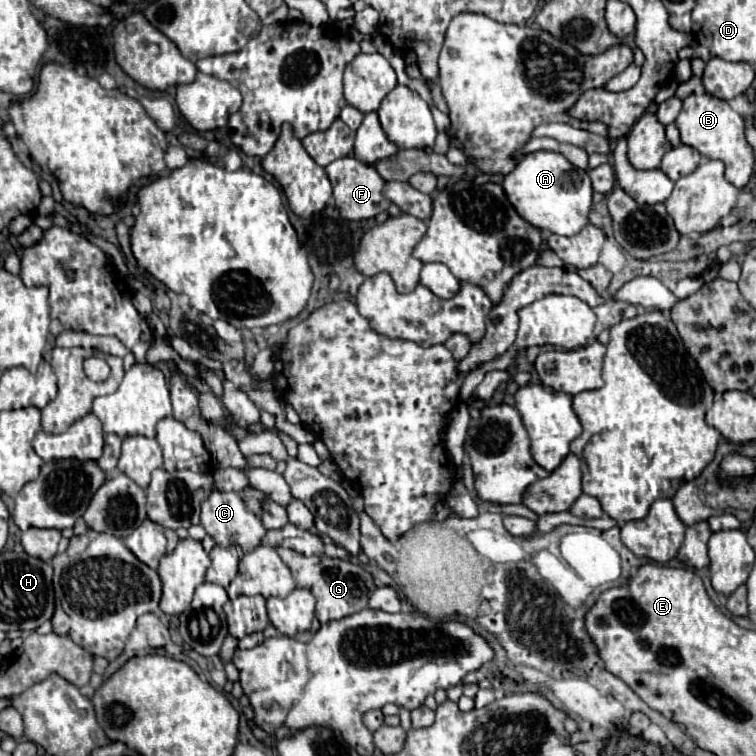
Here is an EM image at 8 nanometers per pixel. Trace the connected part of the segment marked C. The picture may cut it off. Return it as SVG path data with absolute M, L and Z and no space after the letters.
M212 491L210 497L202 503L202 513L200 513L200 525L206 529L208 535L214 537L218 545L240 545L244 551L252 551L258 547L260 537L264 537L266 529L262 521L248 511L242 495L232 493L232 491Z

